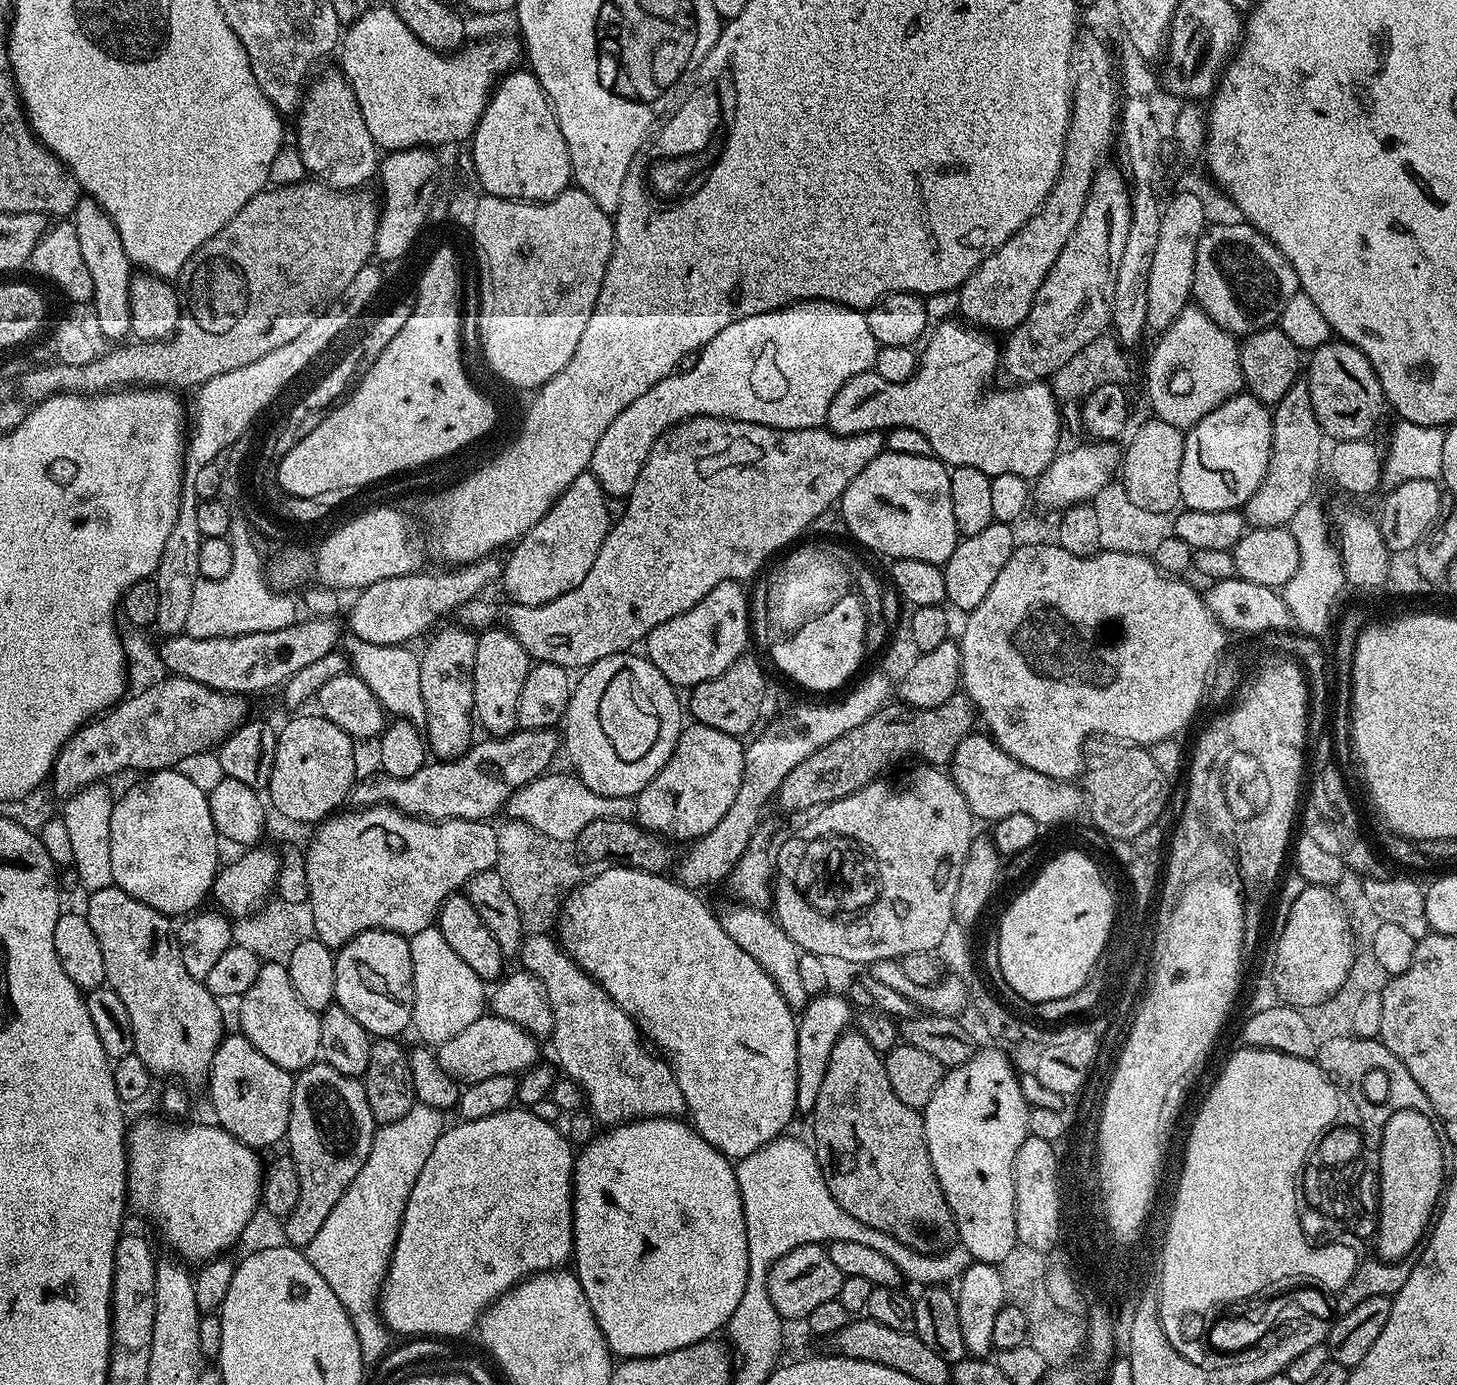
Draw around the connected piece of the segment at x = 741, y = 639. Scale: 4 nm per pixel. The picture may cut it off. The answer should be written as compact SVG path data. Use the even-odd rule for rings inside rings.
M739 580L722 582L702 602L650 630L646 638L648 661L658 666L677 689L690 690L696 684L718 678L739 656L745 655L744 647L750 641L750 596L744 587Z

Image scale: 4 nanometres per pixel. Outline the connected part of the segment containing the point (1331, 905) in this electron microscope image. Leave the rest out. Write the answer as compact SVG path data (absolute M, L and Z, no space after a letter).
M1306 886L1298 894L1286 915L1283 917L1284 929L1280 932L1280 937L1276 940L1276 957L1272 960L1272 980L1276 983L1275 995L1281 996L1285 1005L1301 1010L1307 1010L1310 1007L1318 1006L1326 1002L1346 982L1346 978L1352 969L1352 957L1354 955L1354 941L1350 922L1348 921L1348 912L1341 904L1337 893L1330 888L1314 888Z

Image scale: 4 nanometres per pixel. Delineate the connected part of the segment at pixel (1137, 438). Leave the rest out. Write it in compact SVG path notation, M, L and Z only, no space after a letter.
M1151 418L1136 433L1131 433L1132 441L1122 452L1122 483L1125 494L1134 506L1144 511L1175 513L1181 507L1178 474L1182 470L1182 450L1185 433L1181 429L1170 426L1170 422L1162 422Z

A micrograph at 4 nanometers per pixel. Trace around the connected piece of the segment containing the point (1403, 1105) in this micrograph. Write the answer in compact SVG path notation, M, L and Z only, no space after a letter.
M1355 1035L1319 1041L1315 1063L1320 1065L1325 1076L1340 1090L1345 1090L1344 1088L1359 1089L1363 1076L1369 1074L1370 1070L1384 1070L1387 1077L1390 1078L1387 1105L1393 1111L1412 1109L1428 1115L1433 1113L1426 1094L1422 1093L1422 1088L1410 1077L1410 1070L1406 1070L1406 1066L1402 1066L1402 1062L1398 1062L1398 1058L1394 1058L1394 1054L1390 1054L1390 1050L1386 1050L1386 1046L1378 1038L1368 1039Z

